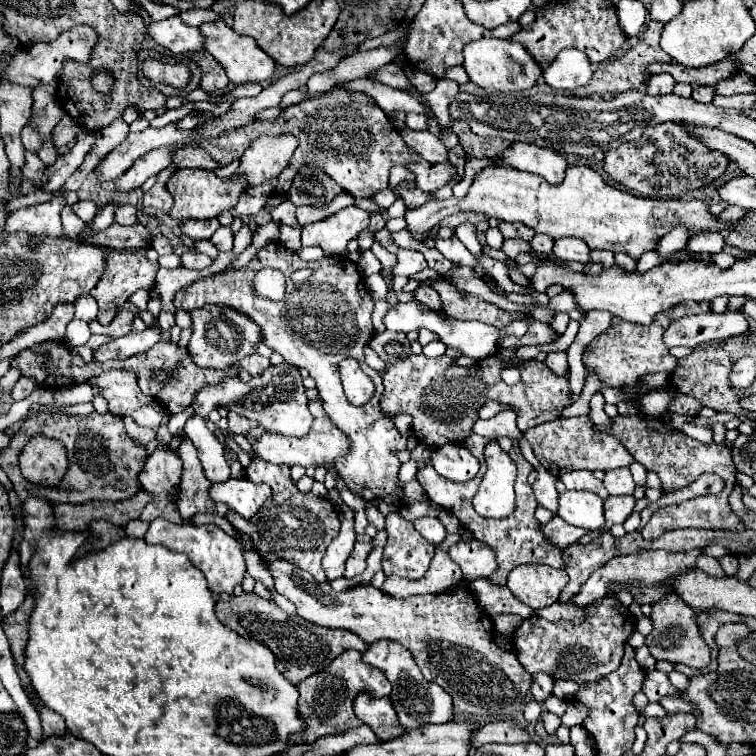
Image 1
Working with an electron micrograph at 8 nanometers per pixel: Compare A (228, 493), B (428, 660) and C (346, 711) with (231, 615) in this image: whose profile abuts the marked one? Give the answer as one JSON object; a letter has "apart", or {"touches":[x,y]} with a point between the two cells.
{"A":"apart","B":{"touches":[332,628]},"C":{"touches":[330,663]}}

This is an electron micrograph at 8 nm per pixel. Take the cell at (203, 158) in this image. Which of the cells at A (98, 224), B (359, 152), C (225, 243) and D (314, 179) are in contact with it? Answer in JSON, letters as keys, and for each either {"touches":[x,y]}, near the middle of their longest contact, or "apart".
{"A":"apart","B":{"touches":[209,153]},"C":"apart","D":"apart"}

